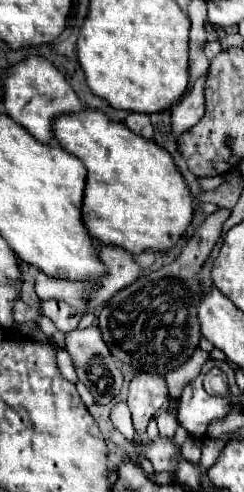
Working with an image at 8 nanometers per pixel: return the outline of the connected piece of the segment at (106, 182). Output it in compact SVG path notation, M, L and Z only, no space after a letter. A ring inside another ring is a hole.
M93 108L57 116L53 120L53 138L69 154L77 156L87 168L81 216L93 240L101 244L121 246L133 254L139 254L143 250L167 252L179 242L179 238L191 224L195 204L189 188L185 186L183 176L175 168L173 158L169 156L167 150L159 148L151 140L143 140L141 136L135 136L123 122L113 122L103 112Z

